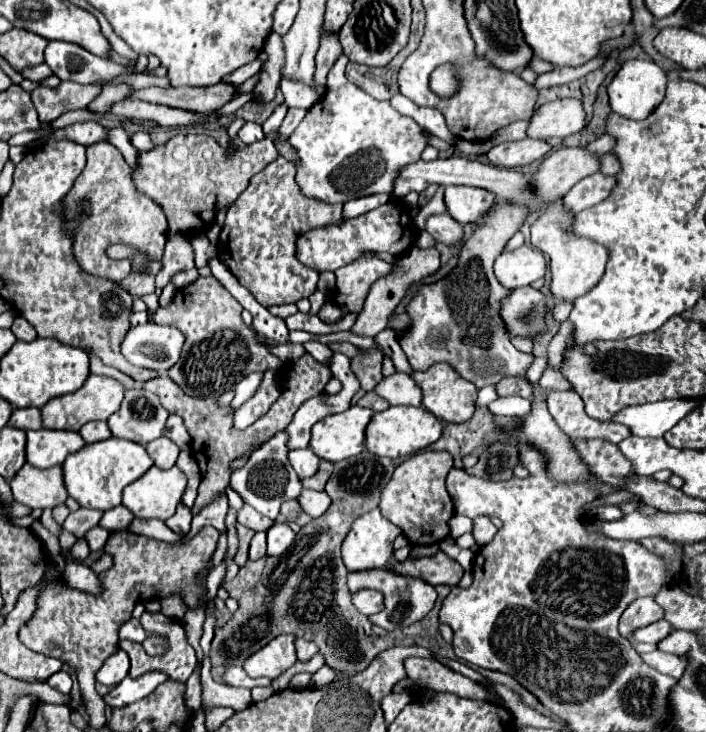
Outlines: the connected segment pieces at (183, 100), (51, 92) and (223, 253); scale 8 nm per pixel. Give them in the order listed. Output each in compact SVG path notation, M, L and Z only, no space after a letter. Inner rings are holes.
M216 83L212 87L170 87L170 89L148 87L134 91L132 97L192 113L208 113L228 103L234 93L236 87L228 87L226 83Z
M74 81L60 83L58 87L36 87L30 97L38 111L40 123L52 123L62 113L84 109L100 93L100 85L80 85Z
M278 157L264 171L254 175L248 189L242 191L228 209L218 241L218 259L264 307L296 303L316 291L318 273L296 259L296 235L342 219L342 205L324 205L304 199L294 175L296 167L284 157Z

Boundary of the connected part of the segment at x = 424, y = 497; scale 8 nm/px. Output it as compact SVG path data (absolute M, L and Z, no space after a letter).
M446 451L416 453L396 467L394 477L390 479L388 487L384 487L380 511L394 525L398 525L406 537L410 537L412 545L434 543L434 529L436 535L442 535L442 539L450 533L448 521L454 515L454 507L444 487L444 479L450 469L452 469L452 455Z

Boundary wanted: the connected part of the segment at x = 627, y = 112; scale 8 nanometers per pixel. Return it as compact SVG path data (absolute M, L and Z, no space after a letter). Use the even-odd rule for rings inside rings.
M626 61L622 69L616 73L612 83L608 85L608 97L610 97L610 107L614 113L626 117L626 119L646 119L664 99L666 95L666 83L668 83L668 73L658 67L654 61Z

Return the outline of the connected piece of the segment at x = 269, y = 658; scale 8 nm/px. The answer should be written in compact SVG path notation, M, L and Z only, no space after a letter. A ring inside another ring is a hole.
M280 635L272 639L266 647L256 651L256 655L248 657L244 669L252 677L270 677L276 679L288 667L296 663L296 635Z

